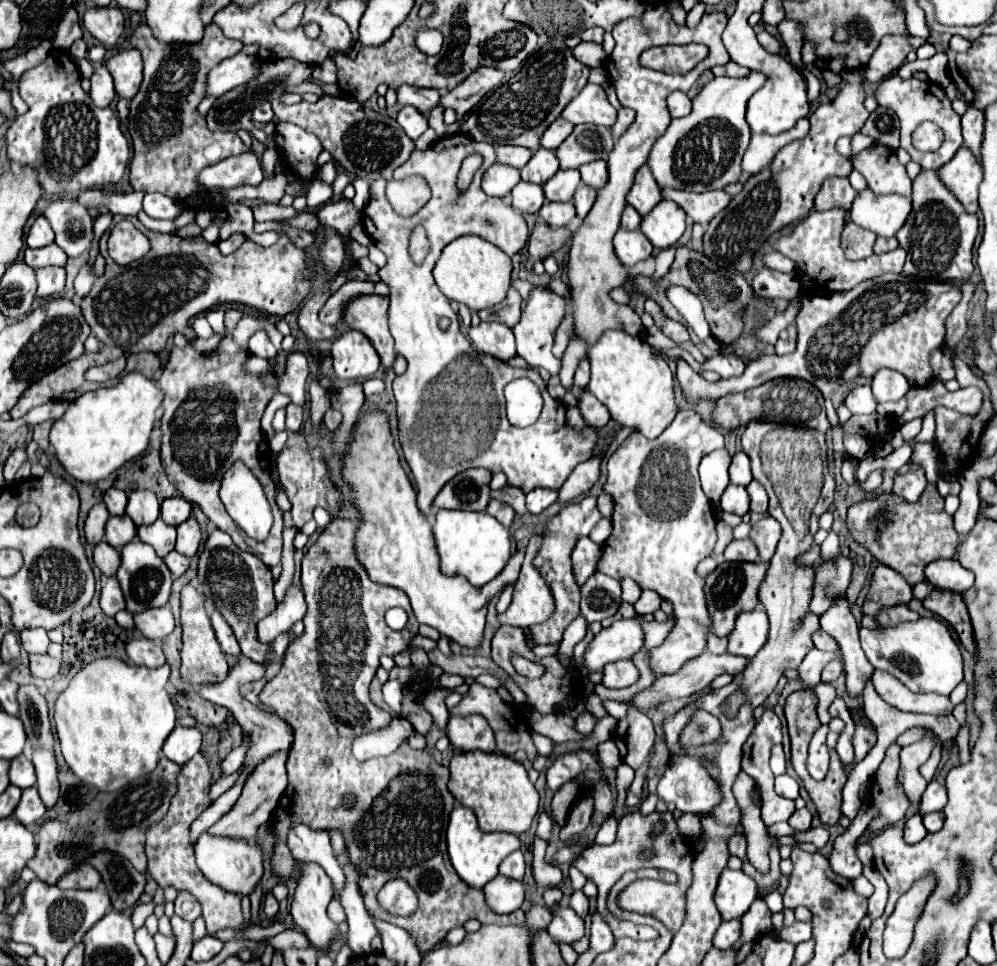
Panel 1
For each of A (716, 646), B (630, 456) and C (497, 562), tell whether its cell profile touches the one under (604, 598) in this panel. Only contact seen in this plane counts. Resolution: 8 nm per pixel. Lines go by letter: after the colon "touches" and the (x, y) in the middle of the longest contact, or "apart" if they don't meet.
A: apart
B: touches (608, 575)
C: apart

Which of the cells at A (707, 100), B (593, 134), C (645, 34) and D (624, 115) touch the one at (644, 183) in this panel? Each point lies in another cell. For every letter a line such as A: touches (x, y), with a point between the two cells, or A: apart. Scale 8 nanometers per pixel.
A: touches (653, 175)
B: apart
C: touches (633, 182)
D: apart

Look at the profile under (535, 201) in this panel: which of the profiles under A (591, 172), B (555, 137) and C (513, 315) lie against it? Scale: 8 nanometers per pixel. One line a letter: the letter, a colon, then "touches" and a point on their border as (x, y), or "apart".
A: apart
B: apart
C: apart

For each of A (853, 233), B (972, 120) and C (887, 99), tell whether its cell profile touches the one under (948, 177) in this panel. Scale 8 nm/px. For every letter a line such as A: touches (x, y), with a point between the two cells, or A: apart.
A: apart
B: touches (971, 153)
C: touches (951, 158)

